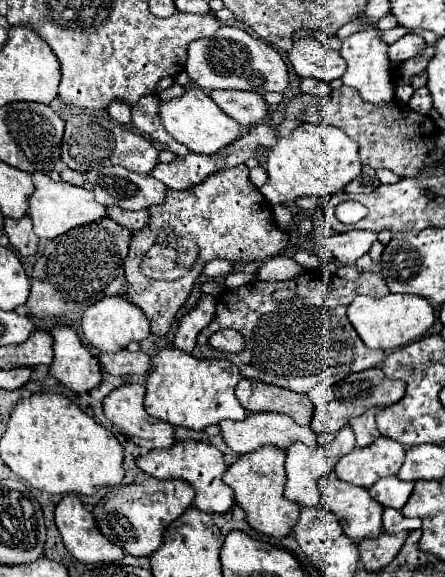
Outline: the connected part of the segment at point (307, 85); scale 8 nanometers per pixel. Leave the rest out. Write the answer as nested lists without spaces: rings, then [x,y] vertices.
[[[303,79],[301,81],[301,91],[307,93],[307,95],[315,95],[315,97],[325,97],[329,95],[329,85],[325,81],[319,81],[319,79]]]

